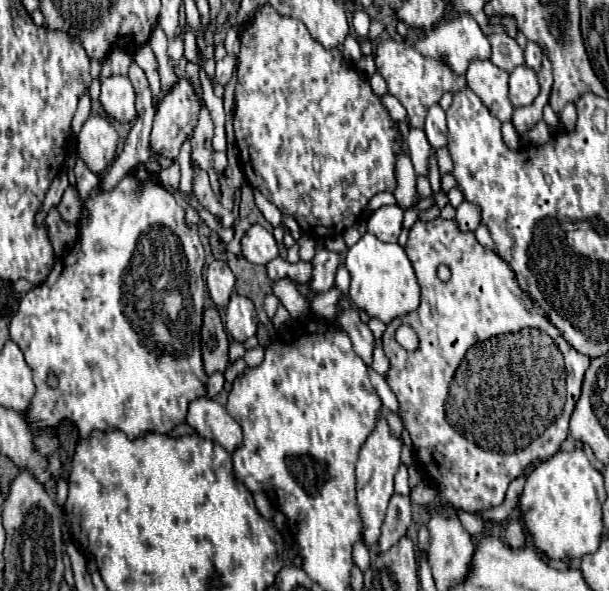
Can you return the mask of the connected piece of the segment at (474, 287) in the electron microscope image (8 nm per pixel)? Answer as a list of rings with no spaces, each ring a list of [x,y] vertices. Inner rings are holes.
[[[435,218],[433,222],[415,222],[405,250],[421,286],[421,306],[415,312],[399,316],[387,324],[383,350],[391,362],[391,368],[385,380],[399,400],[399,414],[415,444],[415,460],[423,466],[427,480],[439,490],[441,500],[465,512],[481,512],[503,502],[509,482],[525,474],[527,462],[529,466],[533,462],[543,462],[559,450],[569,432],[569,416],[581,394],[589,358],[575,352],[563,340],[561,332],[547,320],[547,316],[533,306],[533,302],[519,288],[507,262],[503,262],[495,252],[483,250],[483,246],[475,240],[475,234],[461,232],[455,220]],[[439,264],[447,264],[451,268],[449,282],[441,282],[435,276]],[[401,324],[415,328],[419,336],[417,352],[403,350],[403,346],[395,340],[395,330]],[[523,328],[537,328],[549,334],[561,350],[567,370],[565,404],[561,408],[555,406],[555,420],[527,448],[513,454],[483,450],[445,420],[449,384],[463,356],[475,342],[503,332],[519,332]]]

